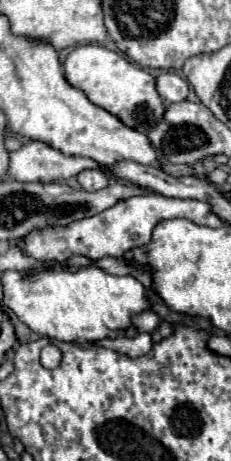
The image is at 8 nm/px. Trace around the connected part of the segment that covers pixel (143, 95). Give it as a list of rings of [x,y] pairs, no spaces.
[[[78,45],[64,61],[64,75],[70,85],[84,91],[84,95],[98,107],[120,117],[128,127],[148,133],[164,115],[164,103],[156,93],[156,83],[150,73],[126,61],[120,53],[100,45]]]

